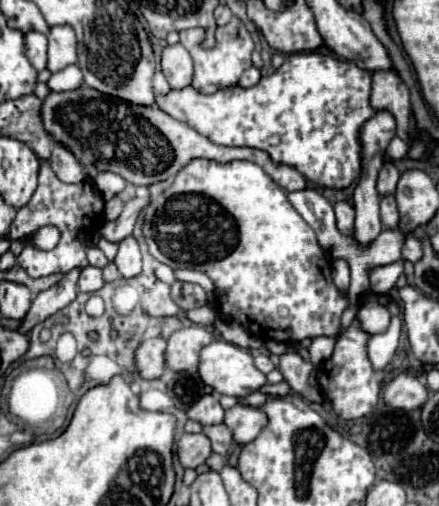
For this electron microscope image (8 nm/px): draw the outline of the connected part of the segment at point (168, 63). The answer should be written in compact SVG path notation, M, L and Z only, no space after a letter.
M182 44L166 46L162 50L162 72L172 90L182 90L184 86L190 86L194 78L192 58Z

